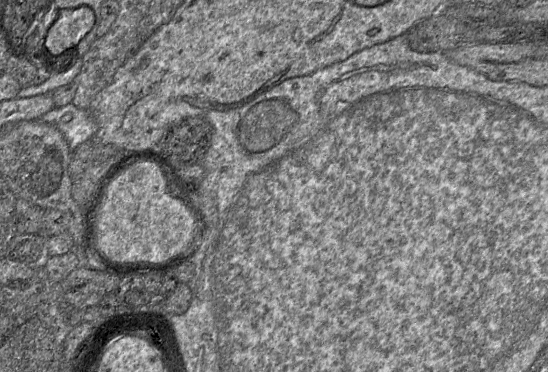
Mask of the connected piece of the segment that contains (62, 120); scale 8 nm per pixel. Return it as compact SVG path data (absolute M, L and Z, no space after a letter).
M72 103L62 107L54 107L45 113L40 120L56 125L71 150L95 137L98 131L98 125L88 110L81 110Z

